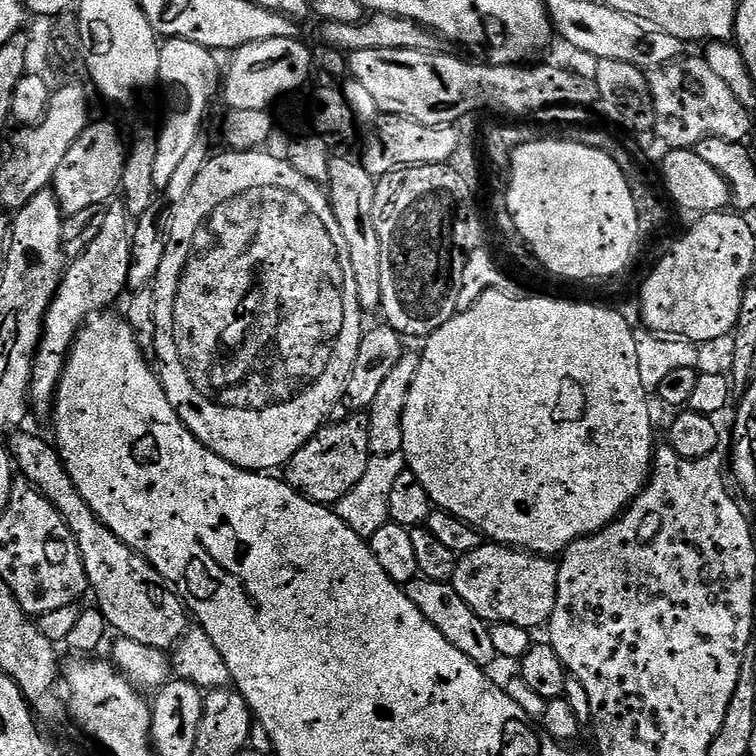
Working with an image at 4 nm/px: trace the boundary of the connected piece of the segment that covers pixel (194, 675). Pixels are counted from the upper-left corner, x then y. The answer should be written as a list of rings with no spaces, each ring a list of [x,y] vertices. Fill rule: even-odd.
[[[199,626],[189,627],[185,636],[180,639],[179,644],[168,652],[158,650],[154,646],[142,646],[142,642],[130,642],[120,638],[115,641],[117,644],[112,648],[111,663],[115,664],[119,671],[123,672],[137,689],[152,688],[159,690],[168,683],[173,675],[175,679],[185,680],[194,686],[198,686],[205,693],[217,692],[220,689],[227,689],[232,684],[230,666],[226,666],[226,658],[218,654],[218,646],[210,642],[210,634],[206,634]],[[172,656],[172,668],[168,665],[168,658]]]

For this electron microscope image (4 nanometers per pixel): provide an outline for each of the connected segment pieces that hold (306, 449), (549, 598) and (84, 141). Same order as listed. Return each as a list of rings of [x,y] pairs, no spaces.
[[[352,414],[349,417],[349,420],[340,420],[337,424],[325,423],[282,469],[284,483],[316,504],[334,506],[342,498],[346,498],[346,494],[350,494],[350,490],[354,490],[354,486],[362,482],[362,474],[366,474],[368,462],[373,457],[367,415]]]
[[[484,542],[478,550],[470,550],[457,559],[450,583],[466,606],[489,625],[513,624],[529,630],[543,629],[554,614],[554,602],[558,598],[558,564],[546,556]]]
[[[110,121],[87,125],[81,136],[70,146],[69,153],[62,159],[55,174],[54,191],[60,203],[60,211],[65,217],[78,214],[78,210],[86,210],[90,206],[107,205],[115,197],[112,195],[119,190],[124,180],[125,155],[126,140],[124,144],[119,130]]]

